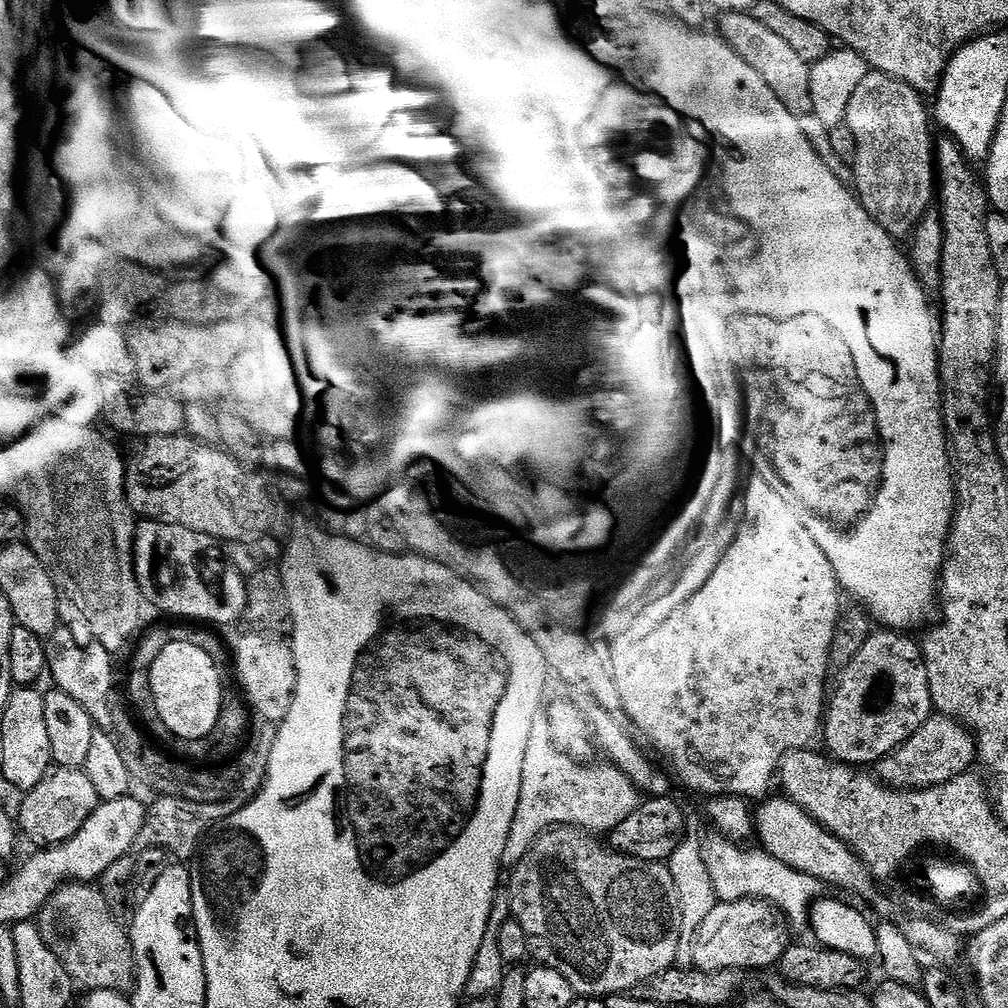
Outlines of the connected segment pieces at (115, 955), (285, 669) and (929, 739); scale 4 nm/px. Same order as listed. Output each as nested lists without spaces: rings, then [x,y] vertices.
[[[88,886],[60,888],[40,911],[38,927],[42,942],[58,958],[73,985],[81,984],[88,992],[115,992],[133,983],[132,953],[127,935],[108,917],[109,909],[92,890]]]
[[[249,632],[236,644],[234,660],[236,672],[248,696],[248,702],[253,712],[262,720],[278,726],[285,720],[293,704],[293,694],[296,691],[297,668],[293,647],[280,640],[279,637],[265,633]]]
[[[938,714],[928,720],[924,728],[912,735],[902,747],[880,762],[878,776],[889,787],[901,791],[921,791],[940,787],[967,775],[977,758],[978,742],[975,735],[960,721]]]

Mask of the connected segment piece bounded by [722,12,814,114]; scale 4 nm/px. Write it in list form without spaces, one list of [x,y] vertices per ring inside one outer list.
[[[729,12],[723,19],[724,39],[742,58],[746,58],[746,62],[750,62],[750,66],[754,66],[754,70],[758,70],[758,74],[766,78],[768,85],[784,100],[784,105],[797,114],[811,113],[814,108],[813,65],[808,57],[747,12]]]

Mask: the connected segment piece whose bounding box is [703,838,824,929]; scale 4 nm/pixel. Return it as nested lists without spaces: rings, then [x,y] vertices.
[[[727,838],[710,839],[703,845],[704,860],[713,879],[714,890],[721,904],[739,900],[760,900],[775,904],[793,929],[807,929],[813,904],[823,895],[824,885],[810,874],[802,874],[786,862],[778,862],[769,852],[747,852],[747,847]]]

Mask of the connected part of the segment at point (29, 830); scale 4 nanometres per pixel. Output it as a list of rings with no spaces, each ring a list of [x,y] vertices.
[[[83,770],[53,771],[21,799],[24,801],[20,804],[20,818],[18,817],[19,835],[24,835],[36,850],[56,848],[66,843],[74,838],[74,834],[78,834],[78,830],[82,830],[86,818],[90,818],[95,810],[98,803],[96,788],[97,785]]]

